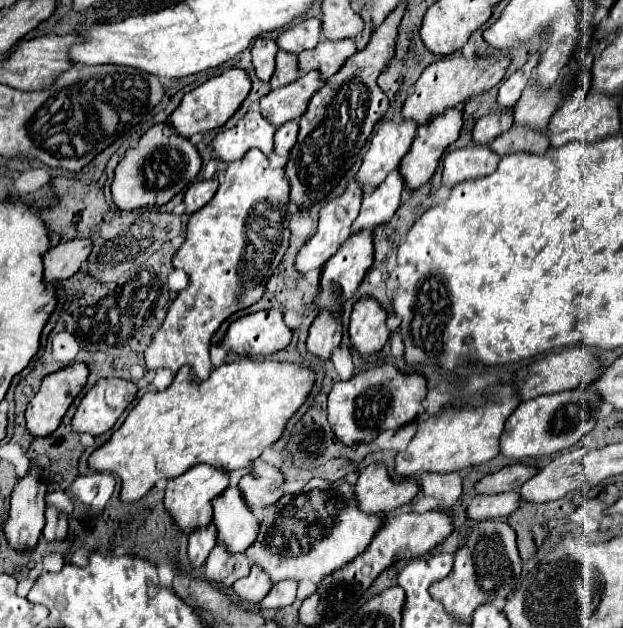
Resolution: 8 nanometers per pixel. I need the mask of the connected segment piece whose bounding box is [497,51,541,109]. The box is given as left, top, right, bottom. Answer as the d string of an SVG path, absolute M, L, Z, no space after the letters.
M535 51L529 55L527 63L515 71L501 87L499 87L499 97L497 97L497 107L499 109L505 109L505 107L511 107L519 101L521 97L521 91L525 89L527 81L531 79L531 73L533 73L533 67L539 63L539 57L541 57L541 51Z

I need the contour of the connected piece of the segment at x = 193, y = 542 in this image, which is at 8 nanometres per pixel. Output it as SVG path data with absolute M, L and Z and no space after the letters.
M207 525L201 529L195 529L189 535L189 559L193 567L201 567L205 563L205 559L209 557L211 549L217 543L217 529L215 525Z

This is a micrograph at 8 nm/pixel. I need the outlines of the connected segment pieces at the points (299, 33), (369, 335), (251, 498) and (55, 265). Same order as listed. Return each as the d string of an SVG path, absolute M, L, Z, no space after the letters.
M305 19L277 37L279 49L287 53L301 53L303 49L313 49L319 41L321 41L321 21L319 19Z
M361 297L353 305L349 337L351 345L359 353L377 353L389 339L389 329L385 325L387 313L373 297Z
M255 459L253 461L253 473L245 475L239 481L239 489L243 493L245 503L251 507L255 515L259 515L267 505L277 503L283 497L281 485L283 485L283 473L275 469L273 465Z
M73 239L49 249L43 257L45 265L45 281L61 281L69 279L79 271L79 267L87 261L93 243L89 239Z

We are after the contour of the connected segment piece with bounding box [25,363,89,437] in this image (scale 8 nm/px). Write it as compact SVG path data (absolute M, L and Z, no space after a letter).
M73 363L45 377L39 393L27 405L25 411L27 429L35 437L51 435L59 427L73 399L85 387L87 377L89 377L89 369L85 363Z

